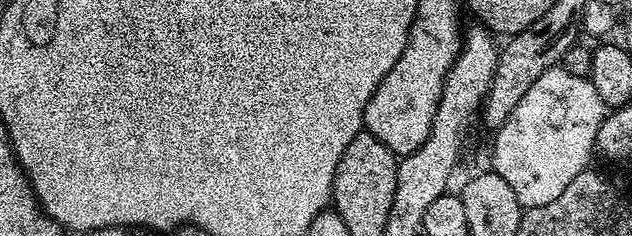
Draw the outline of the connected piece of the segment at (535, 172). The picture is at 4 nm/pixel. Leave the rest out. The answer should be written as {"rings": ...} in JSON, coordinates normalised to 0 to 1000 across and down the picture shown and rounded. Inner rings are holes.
{"rings":[[[883,271],[859,297],[829,415],[823,415],[805,500],[783,555],[777,716],[809,788],[828,886],[866,869],[892,814],[907,754],[932,708],[930,686],[943,636],[943,568],[960,470],[932,326],[908,318]]]}

